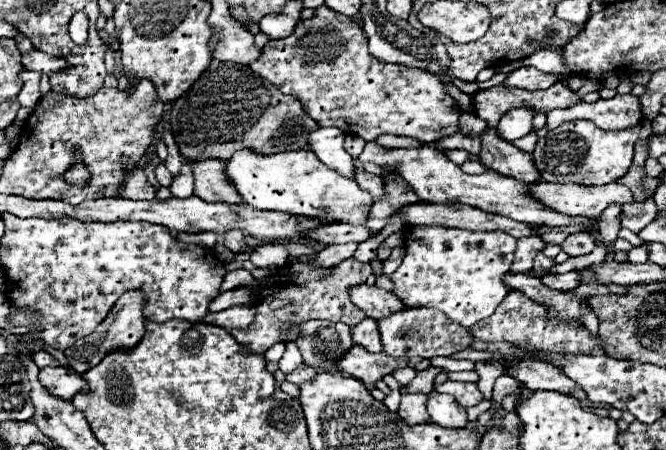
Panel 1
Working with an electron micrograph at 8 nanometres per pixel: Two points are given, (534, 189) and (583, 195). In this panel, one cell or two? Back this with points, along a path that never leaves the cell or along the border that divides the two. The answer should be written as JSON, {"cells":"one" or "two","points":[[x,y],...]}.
{"cells":"one","points":[[559,197]]}

